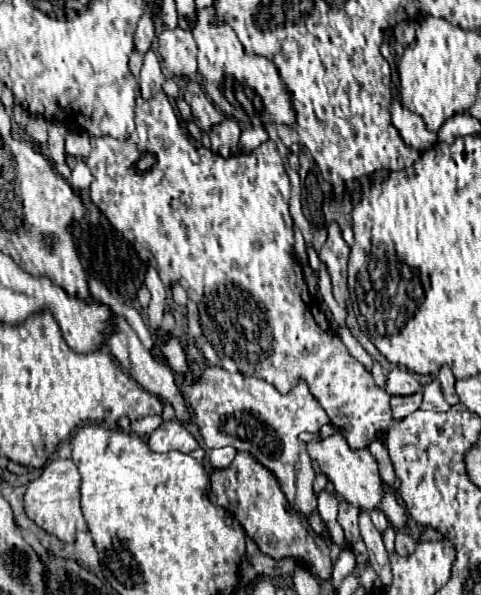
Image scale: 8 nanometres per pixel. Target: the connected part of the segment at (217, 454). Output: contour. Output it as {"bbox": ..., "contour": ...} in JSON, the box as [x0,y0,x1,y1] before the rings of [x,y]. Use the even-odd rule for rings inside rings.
{"bbox":[208,447,237,469],"contour":[[[221,447],[221,449],[211,449],[208,457],[211,465],[219,469],[219,467],[227,467],[227,465],[233,461],[235,453],[237,453],[237,451],[235,451],[233,447]]]}

